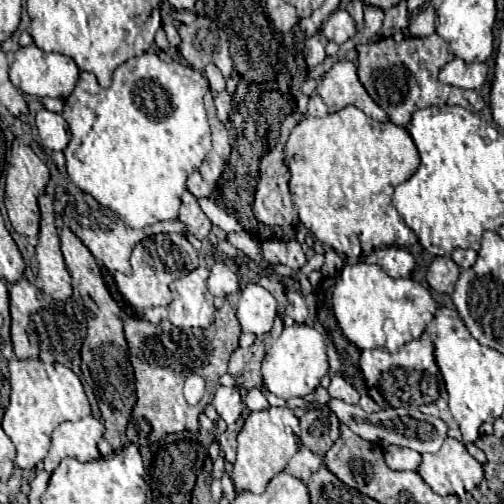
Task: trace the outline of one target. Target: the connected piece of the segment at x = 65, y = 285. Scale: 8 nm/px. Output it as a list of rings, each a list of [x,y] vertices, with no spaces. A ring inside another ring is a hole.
[[[42,194],[38,198],[42,222],[40,222],[40,238],[36,246],[38,260],[38,276],[42,280],[42,290],[50,294],[54,300],[66,300],[72,296],[70,274],[66,270],[64,256],[60,252],[60,238],[54,226],[54,206],[52,196]]]

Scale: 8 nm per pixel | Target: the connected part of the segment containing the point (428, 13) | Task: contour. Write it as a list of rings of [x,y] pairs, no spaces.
[[[430,4],[410,18],[408,32],[412,36],[430,36],[430,34],[434,34],[434,20],[436,20],[436,10]]]

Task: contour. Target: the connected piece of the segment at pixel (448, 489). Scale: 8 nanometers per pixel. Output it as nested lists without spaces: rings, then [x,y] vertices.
[[[446,438],[436,454],[422,454],[418,474],[436,494],[442,496],[472,492],[472,488],[476,488],[484,478],[480,462],[454,438]]]

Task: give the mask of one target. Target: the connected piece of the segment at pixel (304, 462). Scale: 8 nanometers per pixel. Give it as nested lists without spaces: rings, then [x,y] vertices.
[[[300,446],[300,450],[298,450],[298,452],[292,456],[292,460],[288,462],[286,472],[292,474],[292,476],[296,476],[296,478],[300,478],[302,482],[308,482],[310,474],[312,474],[314,470],[318,470],[318,466],[320,466],[322,462],[324,462],[324,460],[322,460],[320,456],[312,454],[308,448]]]

